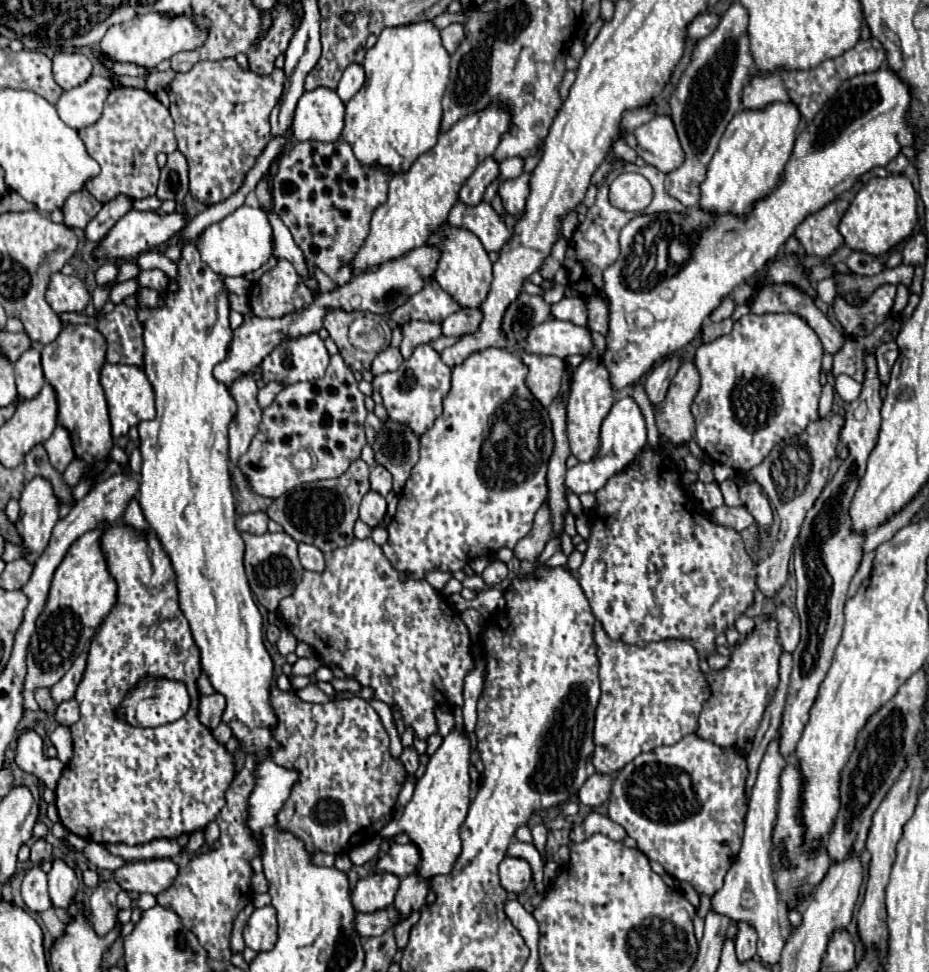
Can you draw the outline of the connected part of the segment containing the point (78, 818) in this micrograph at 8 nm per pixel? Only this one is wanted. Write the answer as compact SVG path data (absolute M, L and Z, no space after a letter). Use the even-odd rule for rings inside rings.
M126 524L104 528L102 552L106 556L110 576L118 584L118 602L112 610L112 616L108 616L108 622L102 624L90 642L84 680L80 680L76 690L80 722L70 728L74 740L74 756L66 764L66 770L62 772L56 788L60 822L68 832L98 844L124 842L128 846L136 846L158 838L180 838L182 834L202 832L208 822L216 820L220 808L224 808L226 790L236 776L236 766L232 752L228 752L226 746L214 738L212 730L204 728L204 724L198 720L200 698L196 678L202 672L200 648L196 648L190 626L180 612L172 562L168 560L168 554L152 530L136 532L136 528ZM146 676L182 682L190 694L190 710L180 720L158 728L130 726L128 722L120 720L120 704Z

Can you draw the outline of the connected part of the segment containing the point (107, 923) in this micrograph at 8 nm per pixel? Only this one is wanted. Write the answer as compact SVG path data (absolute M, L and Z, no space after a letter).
M112 880L102 882L90 896L90 920L100 938L104 938L116 924L116 896L120 886Z

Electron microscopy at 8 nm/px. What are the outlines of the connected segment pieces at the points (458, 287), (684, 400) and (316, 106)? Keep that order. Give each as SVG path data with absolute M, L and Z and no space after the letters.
M442 224L428 236L426 244L440 244L440 264L436 266L434 276L440 288L448 292L462 308L478 308L486 298L492 282L492 262L478 236L466 228L452 228L450 224Z
M684 360L672 378L666 400L656 408L656 426L672 444L686 444L694 434L690 404L700 388L700 374L694 360Z
M316 88L304 92L298 100L292 136L298 142L318 140L318 142L336 142L344 126L344 104L334 90Z

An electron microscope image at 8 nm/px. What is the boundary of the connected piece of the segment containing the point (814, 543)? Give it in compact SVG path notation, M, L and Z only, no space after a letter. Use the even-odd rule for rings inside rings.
M874 352L864 354L864 382L862 382L862 392L858 400L848 404L848 414L846 414L846 424L840 432L842 442L850 448L850 456L842 462L838 472L834 474L832 482L828 482L812 506L812 510L806 514L806 520L802 524L800 536L794 546L794 568L796 568L796 608L798 616L802 622L802 638L796 648L794 656L794 666L792 666L792 676L790 676L790 688L786 696L786 706L784 706L784 716L778 732L778 742L780 742L780 754L784 758L790 758L792 752L796 752L796 740L800 740L800 732L804 732L804 724L808 724L810 708L816 702L818 688L824 682L824 676L828 674L834 650L840 642L842 636L842 626L844 626L844 602L846 602L846 592L852 576L856 574L860 560L862 560L862 536L854 534L850 530L850 516L848 516L848 506L850 500L858 488L860 478L866 472L866 462L868 456L876 444L878 430L880 430L880 410L882 410L882 398L880 398L880 378L878 378L878 368L876 368L876 358ZM864 404L864 416L856 418L858 406Z

